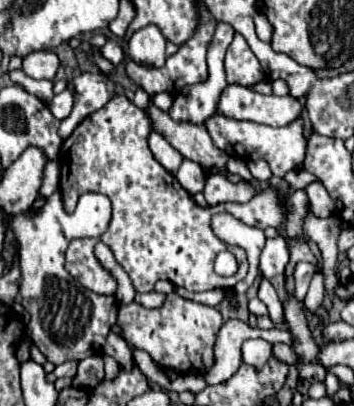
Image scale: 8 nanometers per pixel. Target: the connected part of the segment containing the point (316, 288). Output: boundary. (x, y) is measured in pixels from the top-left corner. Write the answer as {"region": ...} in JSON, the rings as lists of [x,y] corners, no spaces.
{"region":[[[313,277],[311,285],[309,285],[309,291],[307,291],[305,299],[303,299],[303,305],[305,305],[305,309],[309,313],[313,313],[313,311],[319,309],[321,301],[323,301],[323,279],[321,277]]]}

